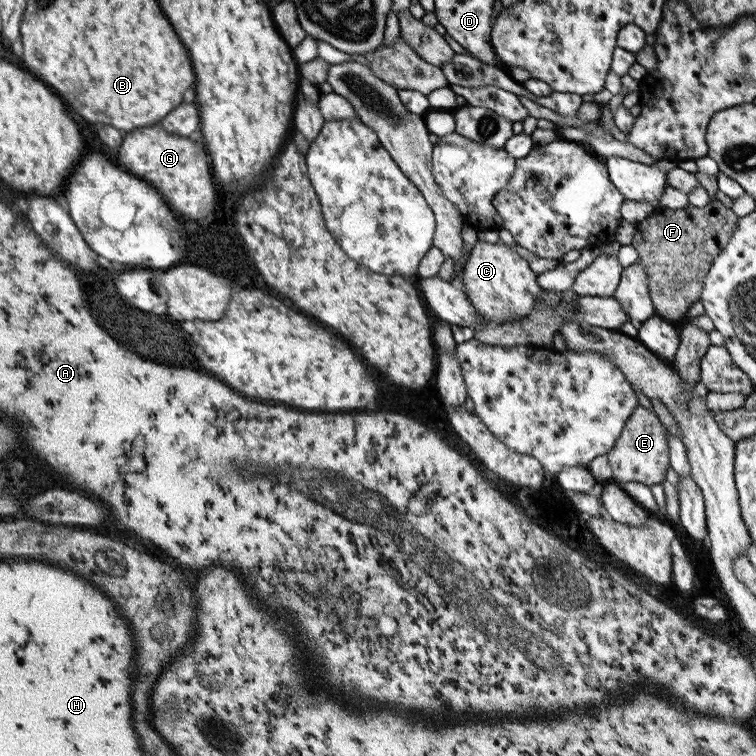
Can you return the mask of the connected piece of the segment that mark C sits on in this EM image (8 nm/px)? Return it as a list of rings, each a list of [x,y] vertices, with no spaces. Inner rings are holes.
[[[478,239],[465,262],[461,289],[477,312],[487,320],[483,328],[500,326],[502,323],[525,324],[537,298],[544,290],[536,282],[537,276],[528,261],[509,245],[500,241],[488,243]]]

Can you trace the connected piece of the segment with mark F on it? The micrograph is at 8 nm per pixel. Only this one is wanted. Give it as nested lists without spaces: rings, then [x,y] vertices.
[[[713,197],[702,208],[690,203],[678,210],[658,206],[652,215],[636,223],[631,245],[647,270],[649,297],[658,316],[678,323],[688,315],[690,307],[700,300],[708,269],[728,244],[738,219],[730,207]]]

